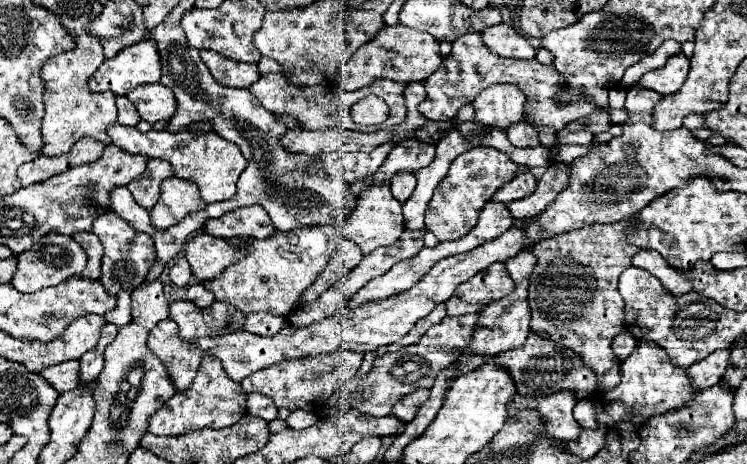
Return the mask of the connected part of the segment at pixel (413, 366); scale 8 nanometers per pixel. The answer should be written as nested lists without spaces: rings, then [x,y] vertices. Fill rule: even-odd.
[[[469,314],[461,318],[445,316],[439,324],[431,326],[423,334],[419,344],[403,346],[399,352],[387,352],[383,356],[377,356],[367,378],[361,378],[361,380],[351,378],[337,390],[343,398],[343,404],[353,406],[359,412],[369,416],[389,416],[393,404],[401,400],[401,396],[415,390],[431,390],[437,374],[443,368],[451,366],[459,358],[467,342],[471,340],[475,320],[477,320],[477,314]]]

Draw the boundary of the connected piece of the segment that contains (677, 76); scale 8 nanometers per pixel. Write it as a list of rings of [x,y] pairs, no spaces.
[[[681,52],[681,54],[671,56],[665,66],[645,72],[639,84],[643,88],[655,90],[667,96],[667,94],[675,94],[683,86],[683,82],[687,80],[687,72],[689,72],[689,58]]]

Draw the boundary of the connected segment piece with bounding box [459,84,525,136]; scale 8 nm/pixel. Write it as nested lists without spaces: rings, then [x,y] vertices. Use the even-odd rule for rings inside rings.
[[[495,84],[493,88],[485,88],[485,92],[473,100],[473,106],[475,120],[459,128],[463,136],[469,136],[485,126],[497,126],[505,130],[507,126],[519,122],[523,116],[525,92],[521,92],[521,88],[515,84]]]

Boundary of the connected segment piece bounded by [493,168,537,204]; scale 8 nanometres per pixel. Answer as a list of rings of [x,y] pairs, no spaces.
[[[521,168],[521,170],[517,170],[517,176],[509,184],[503,184],[495,192],[493,200],[503,202],[503,204],[507,204],[511,200],[519,200],[519,198],[529,196],[535,190],[535,186],[537,186],[537,182],[535,182],[531,170],[529,168]]]

